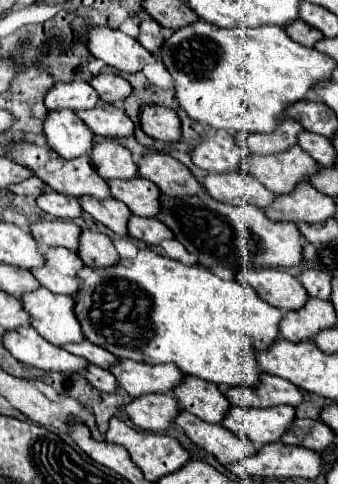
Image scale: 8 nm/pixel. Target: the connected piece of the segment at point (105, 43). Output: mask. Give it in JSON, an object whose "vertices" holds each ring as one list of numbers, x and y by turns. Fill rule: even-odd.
{"vertices":[[92,27,88,31,86,47,90,55,114,67,116,71,136,73,154,61,152,55,134,37,128,37,122,31,110,27]]}

